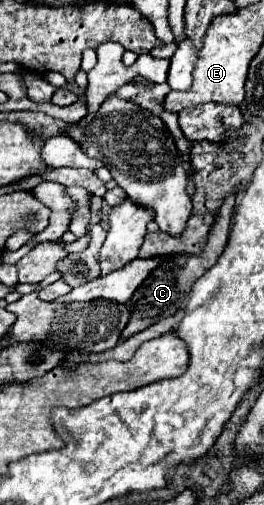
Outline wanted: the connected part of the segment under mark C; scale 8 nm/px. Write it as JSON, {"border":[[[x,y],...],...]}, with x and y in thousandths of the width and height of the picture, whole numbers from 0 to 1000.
{"border":[[[871,384],[864,392],[848,392],[848,404],[841,412],[826,416],[826,428],[818,428],[818,440],[788,463],[788,479],[773,487],[773,495],[758,503],[712,503],[705,507],[705,523],[697,523],[697,503],[644,503],[644,507],[621,507],[606,527],[591,527],[591,535],[576,535],[576,543],[515,570],[515,578],[500,582],[500,594],[492,594],[492,606],[500,606],[500,618],[492,618],[492,638],[485,646],[470,650],[462,657],[462,673],[492,669],[500,661],[515,657],[538,657],[553,653],[561,646],[591,642],[598,634],[629,630],[629,626],[652,626],[689,602],[697,594],[712,590],[712,578],[727,570],[727,562],[780,539],[795,535],[818,515],[833,511],[833,503],[848,499],[856,491],[856,475],[864,475],[864,455],[871,455],[871,436],[879,436],[879,416],[886,416],[886,400],[894,400],[894,388]]]}

